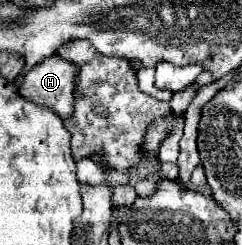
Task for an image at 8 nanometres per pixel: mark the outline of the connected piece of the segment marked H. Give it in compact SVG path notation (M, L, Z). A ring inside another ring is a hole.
M56 55L36 63L20 85L20 97L52 109L60 119L72 117L72 89L76 67Z

